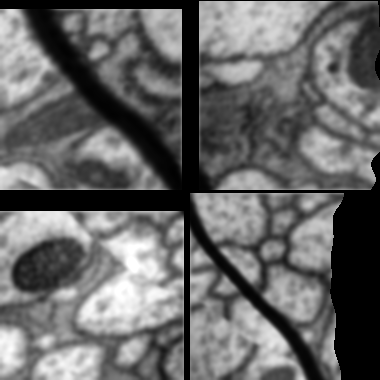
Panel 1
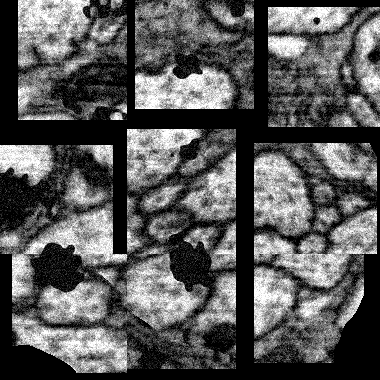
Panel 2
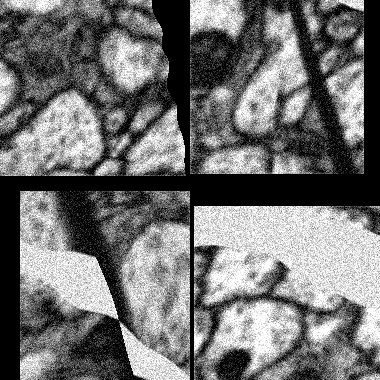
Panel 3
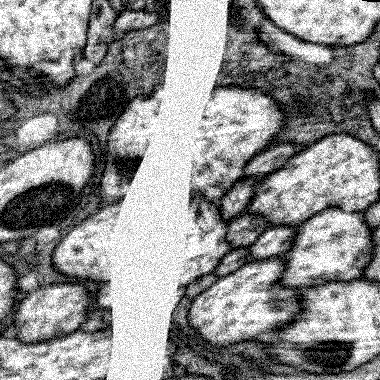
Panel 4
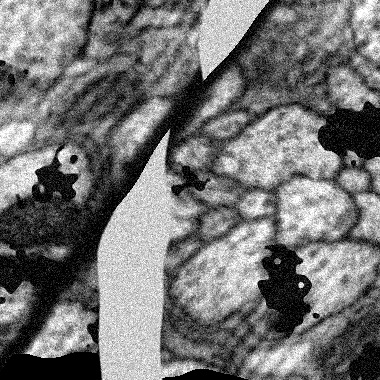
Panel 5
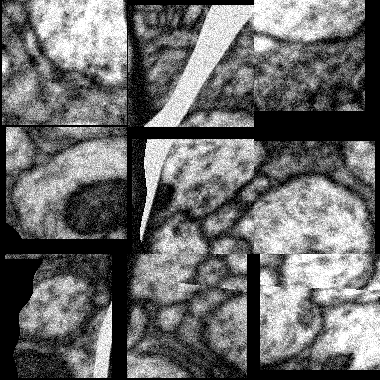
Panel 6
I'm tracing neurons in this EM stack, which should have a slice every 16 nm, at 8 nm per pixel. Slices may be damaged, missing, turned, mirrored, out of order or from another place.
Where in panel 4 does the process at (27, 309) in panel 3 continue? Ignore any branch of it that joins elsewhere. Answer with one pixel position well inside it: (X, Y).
(40, 20)

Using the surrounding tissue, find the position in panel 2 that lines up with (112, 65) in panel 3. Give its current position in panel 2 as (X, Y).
(322, 150)

